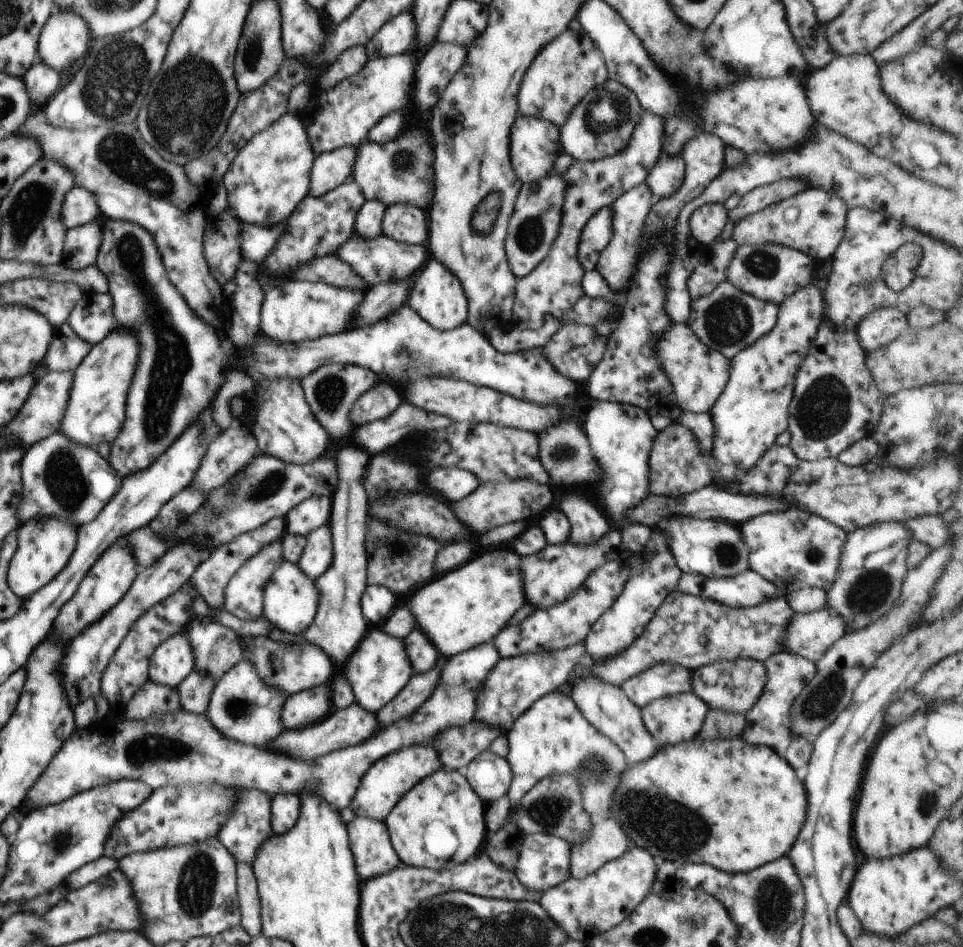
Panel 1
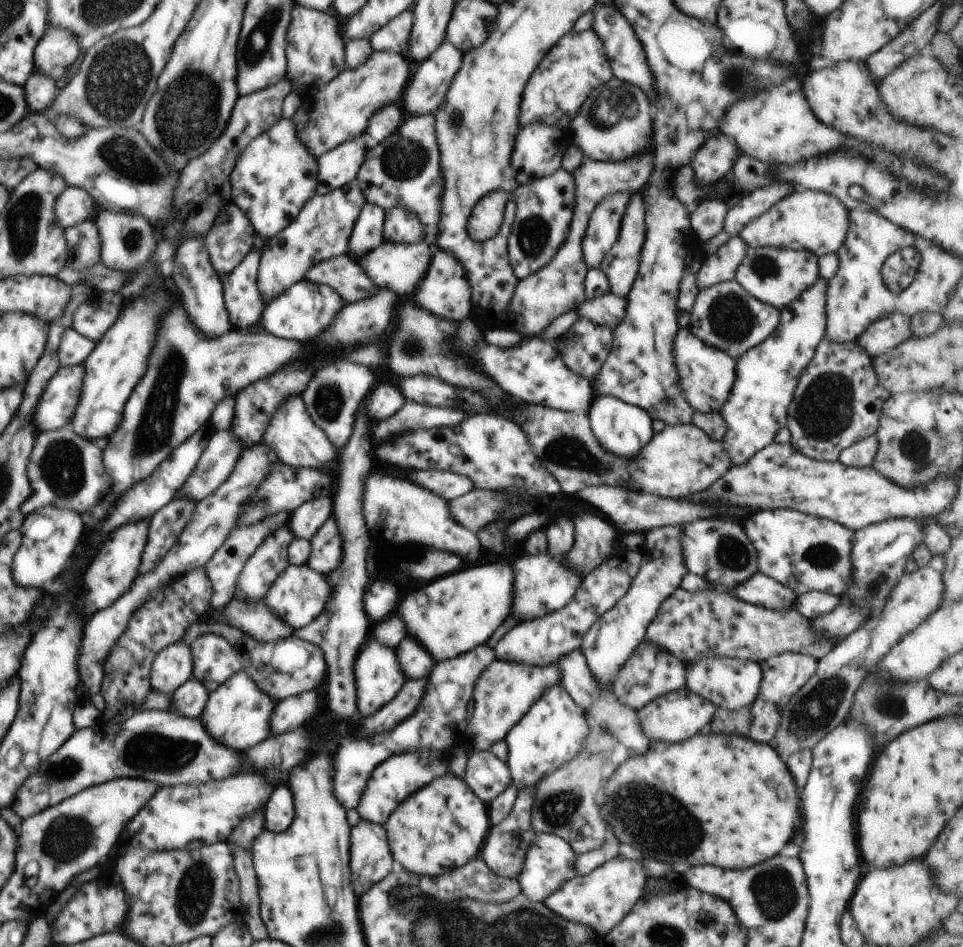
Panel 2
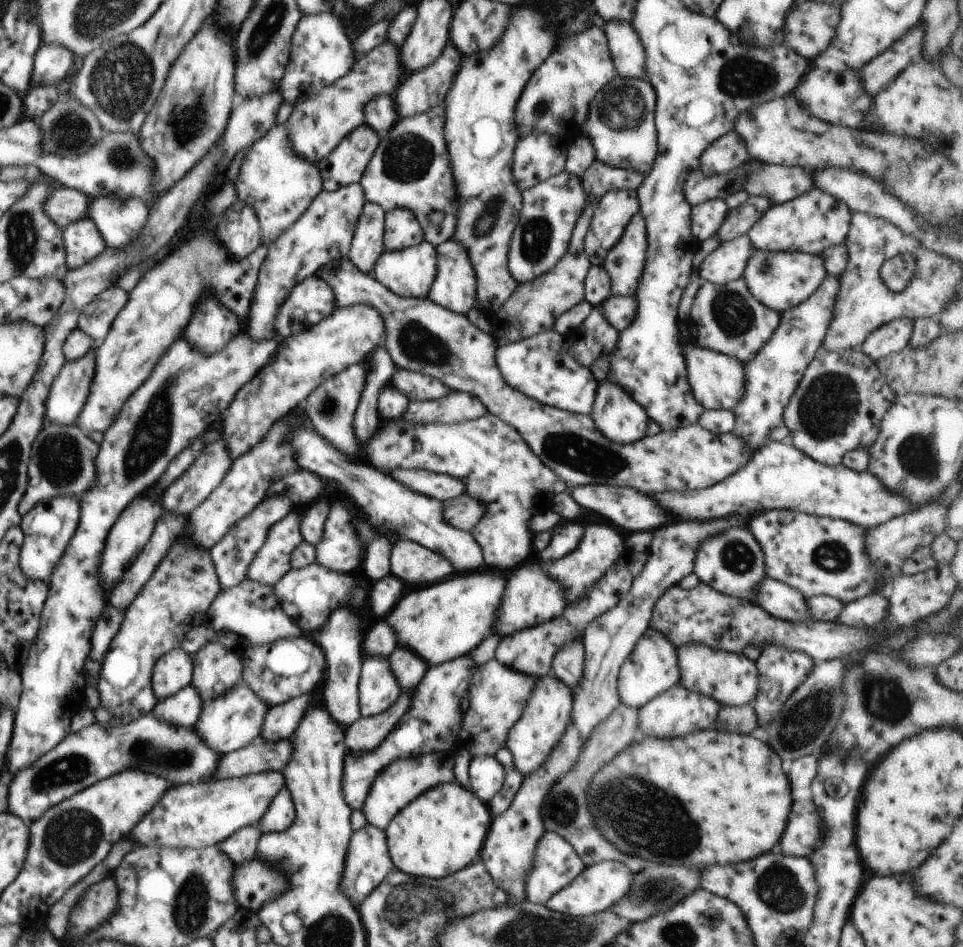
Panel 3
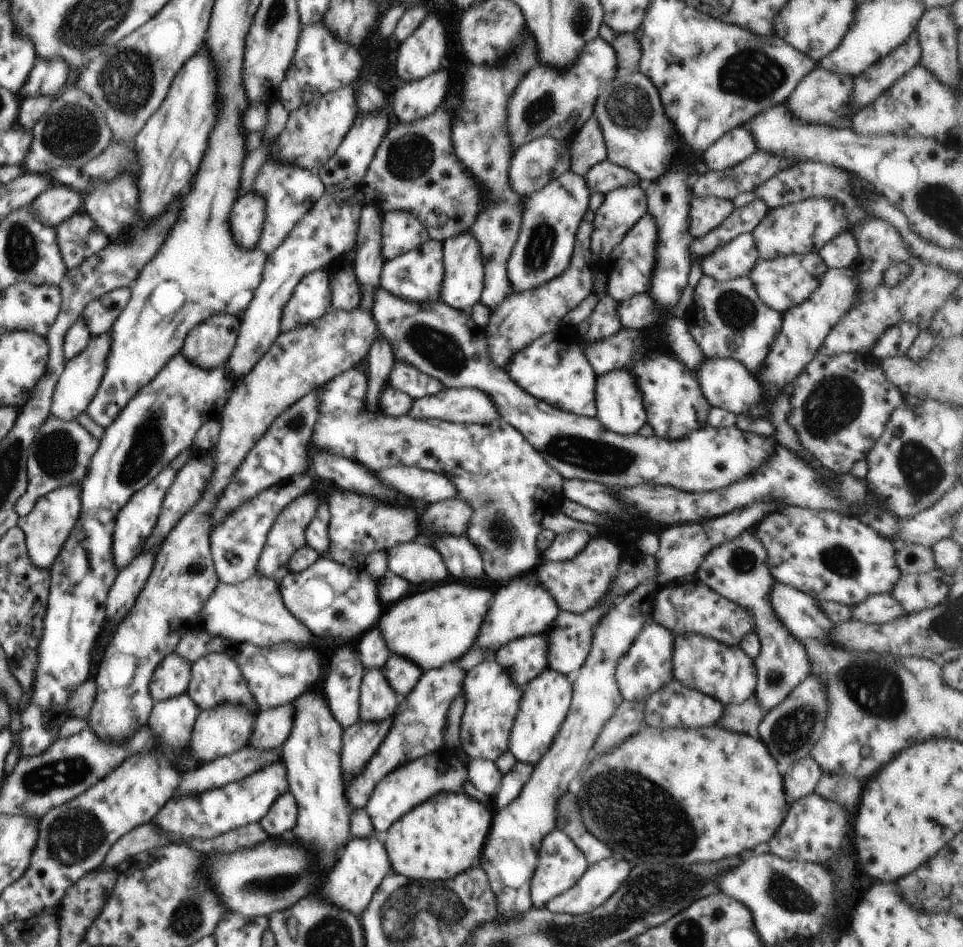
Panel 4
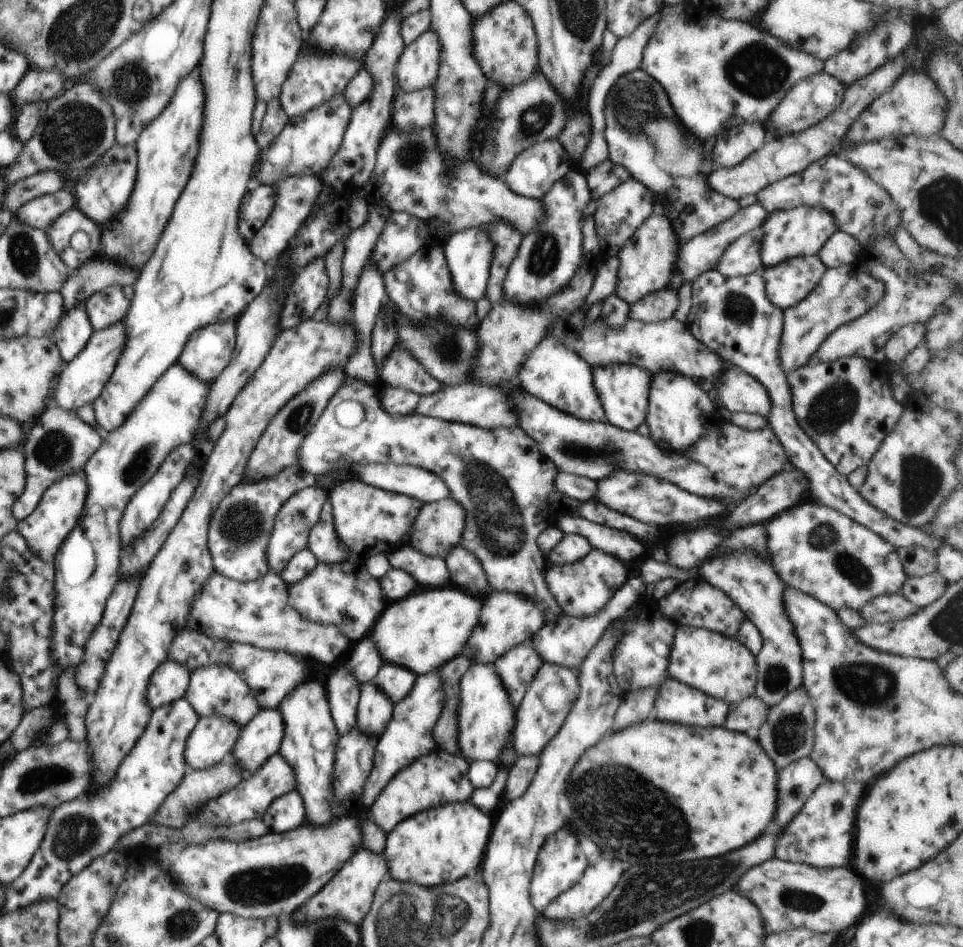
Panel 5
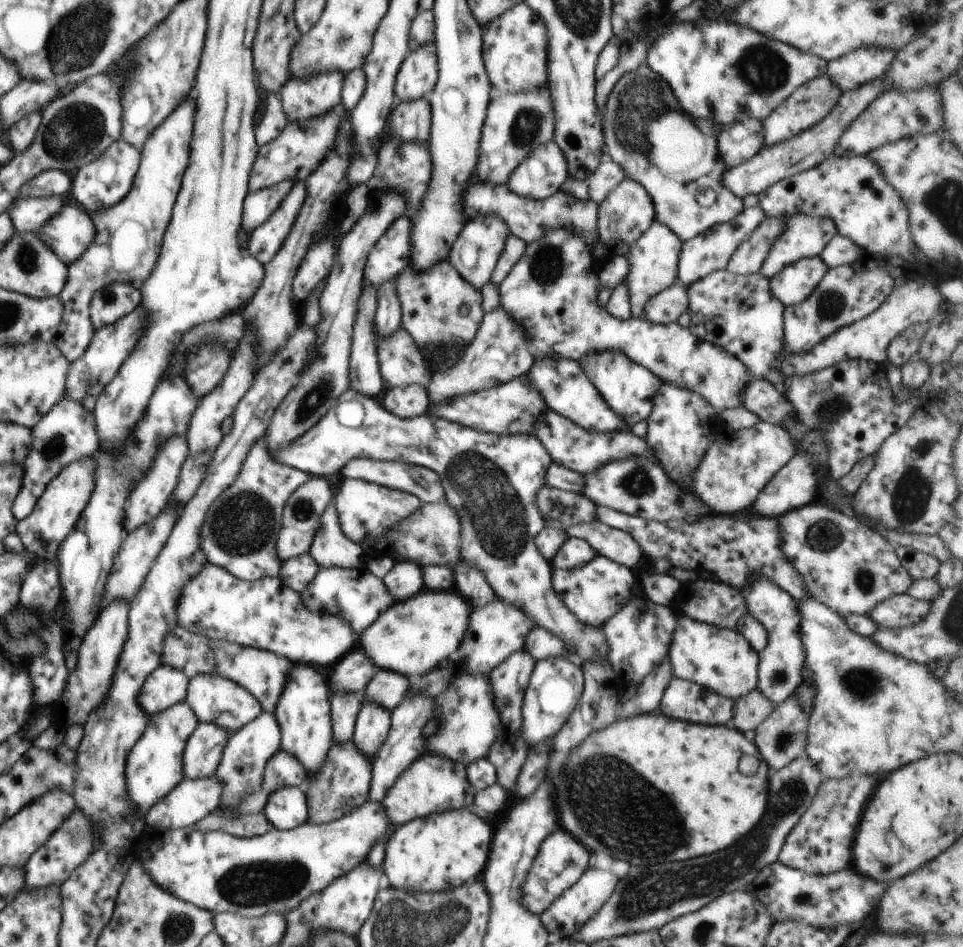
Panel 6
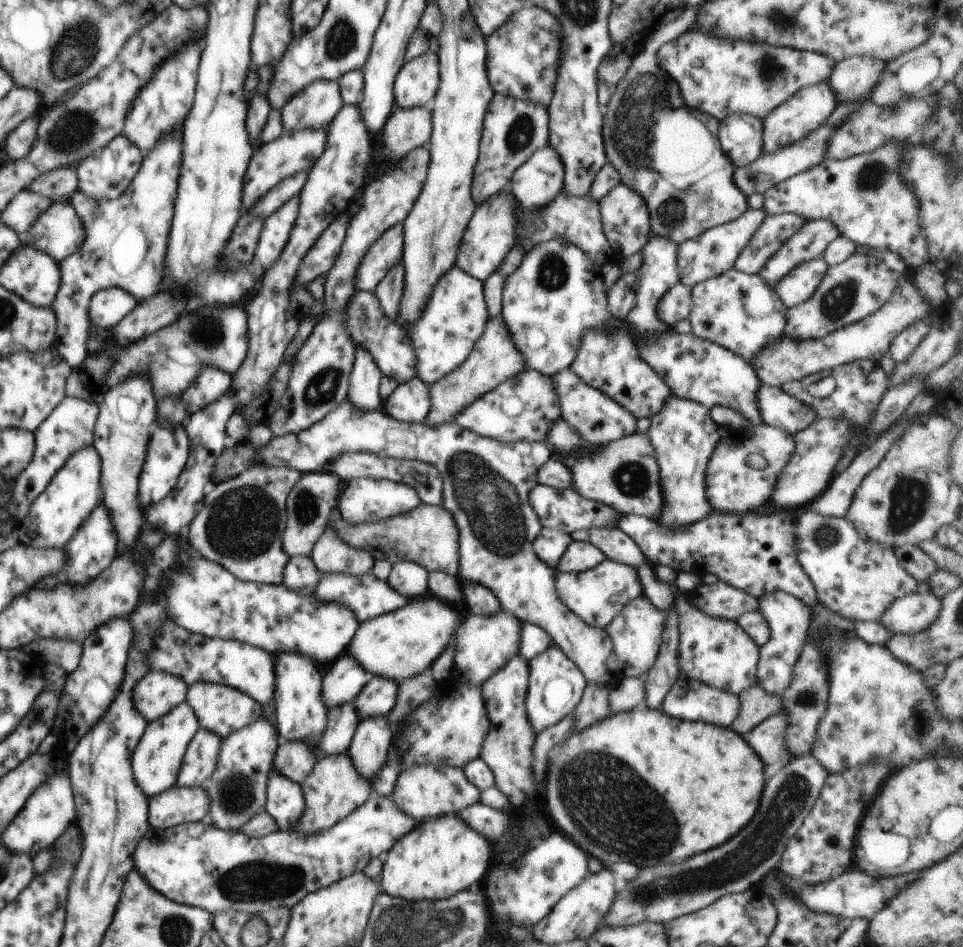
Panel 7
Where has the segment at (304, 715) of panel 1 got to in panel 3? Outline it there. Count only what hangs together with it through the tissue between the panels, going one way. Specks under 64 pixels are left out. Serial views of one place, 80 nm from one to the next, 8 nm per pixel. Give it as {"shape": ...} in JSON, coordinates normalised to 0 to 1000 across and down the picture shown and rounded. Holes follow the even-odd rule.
{"shape":[[[318,733],[318,735],[305,736],[295,743],[280,747],[272,763],[270,779],[283,785],[301,781],[305,771],[309,769],[309,762],[320,750],[320,743],[322,737]]]}

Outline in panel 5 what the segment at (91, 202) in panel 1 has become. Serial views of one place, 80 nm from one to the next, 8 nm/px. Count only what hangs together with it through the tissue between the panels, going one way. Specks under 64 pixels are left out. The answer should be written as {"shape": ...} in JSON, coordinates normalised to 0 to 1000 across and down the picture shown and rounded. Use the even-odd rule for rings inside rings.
{"shape":[[[73,197],[66,199],[56,205],[29,212],[18,222],[16,228],[26,238],[46,243],[77,218],[77,210],[78,207]]]}

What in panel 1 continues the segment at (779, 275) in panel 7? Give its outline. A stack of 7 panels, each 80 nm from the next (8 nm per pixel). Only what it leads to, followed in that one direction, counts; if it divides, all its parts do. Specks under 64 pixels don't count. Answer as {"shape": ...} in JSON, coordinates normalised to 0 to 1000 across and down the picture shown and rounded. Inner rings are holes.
{"shape":[[[834,201],[806,215],[796,218],[785,226],[768,231],[760,245],[760,251],[767,259],[790,259],[804,257],[839,268],[848,278],[864,273],[874,256],[880,238],[881,219],[870,207],[856,201]]]}

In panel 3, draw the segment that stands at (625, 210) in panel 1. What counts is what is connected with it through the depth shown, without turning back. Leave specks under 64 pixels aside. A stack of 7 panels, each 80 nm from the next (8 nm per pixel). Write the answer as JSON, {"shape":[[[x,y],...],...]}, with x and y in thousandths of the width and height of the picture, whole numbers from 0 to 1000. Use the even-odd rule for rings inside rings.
{"shape":[[[656,228],[640,260],[632,264],[626,283],[632,291],[634,312],[658,313],[671,278],[671,234],[666,228]]]}

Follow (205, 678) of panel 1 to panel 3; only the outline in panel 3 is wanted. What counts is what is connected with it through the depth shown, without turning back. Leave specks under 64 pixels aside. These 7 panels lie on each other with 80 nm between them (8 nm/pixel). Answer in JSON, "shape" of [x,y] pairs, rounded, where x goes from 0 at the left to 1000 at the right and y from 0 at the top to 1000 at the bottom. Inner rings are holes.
{"shape":[[[199,722],[186,729],[183,733],[163,740],[156,754],[179,766],[201,769],[213,741]]]}

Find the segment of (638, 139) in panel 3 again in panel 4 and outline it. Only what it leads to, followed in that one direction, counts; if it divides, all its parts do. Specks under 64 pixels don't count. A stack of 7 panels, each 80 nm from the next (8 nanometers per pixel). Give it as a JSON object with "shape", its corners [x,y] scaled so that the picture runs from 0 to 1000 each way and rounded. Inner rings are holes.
{"shape":[[[644,72],[633,87],[624,91],[622,99],[618,114],[630,156],[630,168],[658,182],[668,194],[685,188],[693,180],[692,171],[699,169],[700,152],[696,150],[698,141],[694,125],[683,125],[690,120],[690,113],[679,88],[664,73]]]}

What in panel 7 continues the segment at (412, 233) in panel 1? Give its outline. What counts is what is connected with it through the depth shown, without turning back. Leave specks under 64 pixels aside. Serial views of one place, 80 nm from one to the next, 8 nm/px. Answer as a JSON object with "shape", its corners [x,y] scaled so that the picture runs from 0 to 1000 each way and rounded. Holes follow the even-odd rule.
{"shape":[[[417,237],[407,239],[400,243],[382,266],[376,271],[374,283],[368,291],[368,300],[372,306],[388,306],[393,298],[401,291],[401,287],[413,279],[417,272],[417,260],[420,260],[420,241]]]}

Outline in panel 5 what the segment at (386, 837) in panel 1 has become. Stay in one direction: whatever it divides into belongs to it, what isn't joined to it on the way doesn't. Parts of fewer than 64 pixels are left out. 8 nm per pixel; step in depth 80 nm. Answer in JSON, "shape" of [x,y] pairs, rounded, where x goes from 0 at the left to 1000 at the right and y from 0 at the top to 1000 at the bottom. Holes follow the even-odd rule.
{"shape":[[[376,893],[368,901],[368,904],[364,904],[363,908],[359,909],[359,912],[355,913],[355,919],[347,924],[347,929],[343,929],[328,946],[324,946],[318,955],[306,962],[304,971],[309,977],[315,977],[319,973],[350,969],[374,978],[387,954],[391,936],[401,925],[404,925],[404,921],[399,902],[393,903]]]}

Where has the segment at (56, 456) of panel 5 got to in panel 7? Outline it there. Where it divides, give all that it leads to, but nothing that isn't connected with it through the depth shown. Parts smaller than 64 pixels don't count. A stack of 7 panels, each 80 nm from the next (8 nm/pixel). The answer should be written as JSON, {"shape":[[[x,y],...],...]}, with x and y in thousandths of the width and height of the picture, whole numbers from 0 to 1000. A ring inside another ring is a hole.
{"shape":[[[67,419],[54,433],[42,450],[34,456],[36,476],[34,485],[27,494],[13,506],[13,518],[8,532],[8,541],[17,551],[29,543],[31,533],[48,517],[55,503],[67,491],[80,475],[97,469],[97,454],[103,438],[103,429],[85,420]]]}

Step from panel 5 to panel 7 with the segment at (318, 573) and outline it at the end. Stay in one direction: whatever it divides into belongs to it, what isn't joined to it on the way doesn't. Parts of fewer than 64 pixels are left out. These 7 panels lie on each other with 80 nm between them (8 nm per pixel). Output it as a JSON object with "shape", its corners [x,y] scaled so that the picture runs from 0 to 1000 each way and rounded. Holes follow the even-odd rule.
{"shape":[[[385,604],[376,608],[363,608],[355,605],[336,605],[327,621],[326,629],[335,637],[349,635],[360,643],[363,643],[369,652],[373,653],[373,659],[390,653],[391,650],[409,646],[417,640],[422,640],[428,633],[411,625],[402,614],[390,610]]]}

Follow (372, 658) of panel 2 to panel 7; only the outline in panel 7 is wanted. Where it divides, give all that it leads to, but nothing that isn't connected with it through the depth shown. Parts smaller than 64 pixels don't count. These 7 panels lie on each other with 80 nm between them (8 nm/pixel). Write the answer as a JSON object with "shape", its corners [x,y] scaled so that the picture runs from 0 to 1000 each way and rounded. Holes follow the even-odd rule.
{"shape":[[[401,757],[376,759],[370,768],[360,796],[372,817],[385,828],[385,832],[390,818],[401,807],[408,775]]]}

